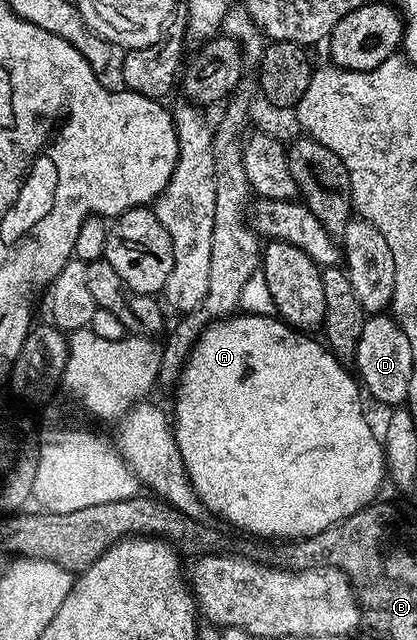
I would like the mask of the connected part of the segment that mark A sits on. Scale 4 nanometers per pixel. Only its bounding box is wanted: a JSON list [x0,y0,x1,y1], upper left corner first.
[174,312,386,540]

